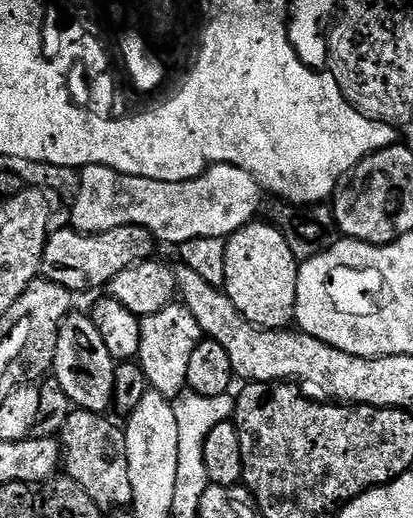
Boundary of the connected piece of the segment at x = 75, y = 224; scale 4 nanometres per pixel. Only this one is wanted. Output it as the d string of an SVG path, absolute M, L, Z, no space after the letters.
M86 166L80 175L77 194L71 199L71 226L80 234L98 234L111 228L142 226L162 243L180 244L199 236L228 239L230 234L254 221L263 206L261 185L250 174L243 172L243 168L234 166L211 166L198 178L186 182L147 180L115 172L106 166Z

